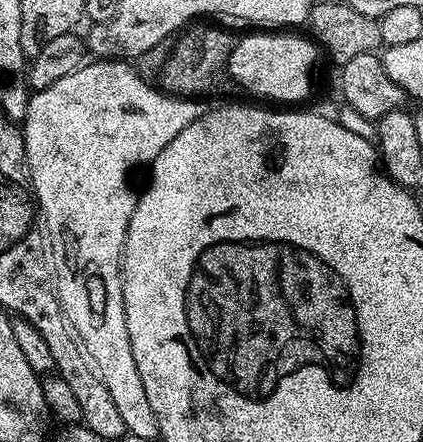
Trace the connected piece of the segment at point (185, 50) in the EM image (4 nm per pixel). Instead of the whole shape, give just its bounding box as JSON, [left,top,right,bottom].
[160,25,236,97]

